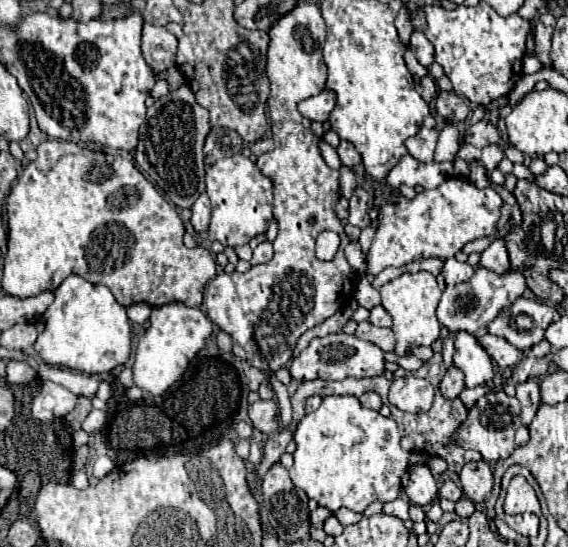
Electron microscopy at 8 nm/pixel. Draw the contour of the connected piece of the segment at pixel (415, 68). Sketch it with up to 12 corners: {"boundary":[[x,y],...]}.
{"boundary":[[406,51],[404,59],[414,77],[424,77],[426,67],[414,59],[412,51]]}

